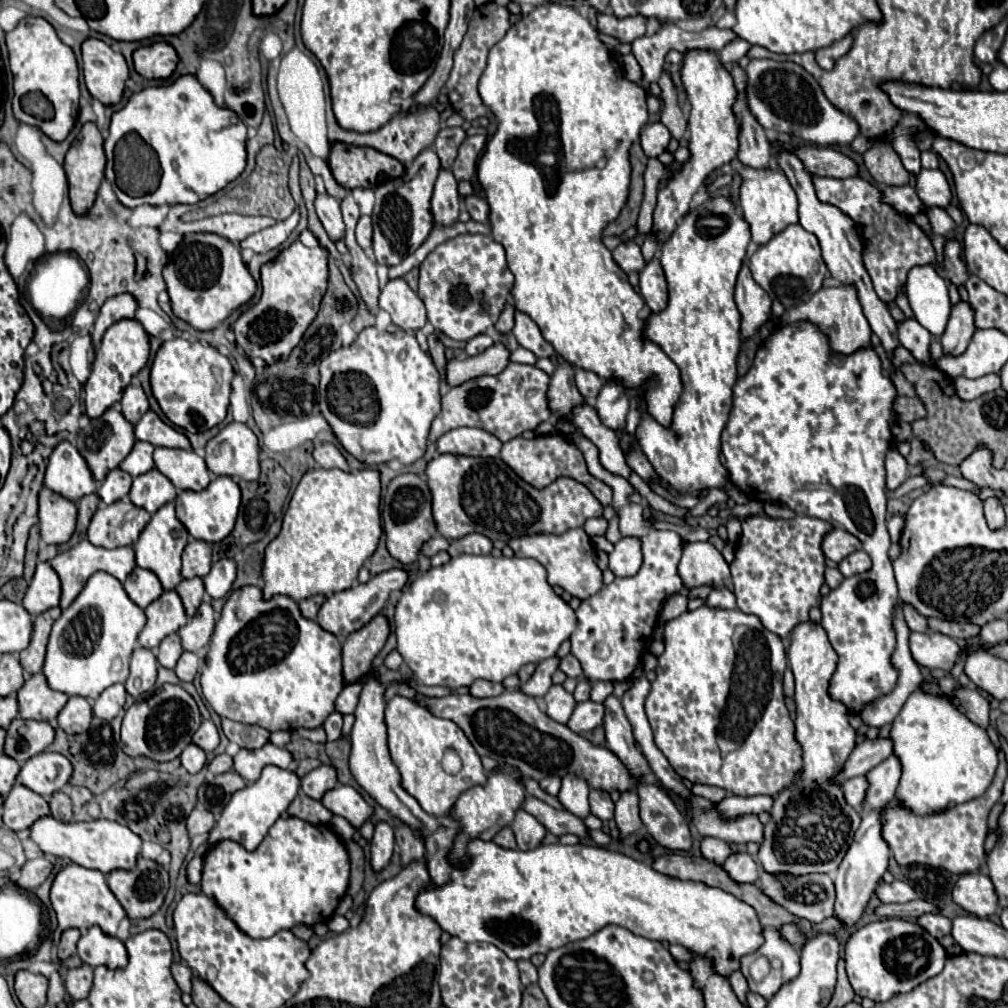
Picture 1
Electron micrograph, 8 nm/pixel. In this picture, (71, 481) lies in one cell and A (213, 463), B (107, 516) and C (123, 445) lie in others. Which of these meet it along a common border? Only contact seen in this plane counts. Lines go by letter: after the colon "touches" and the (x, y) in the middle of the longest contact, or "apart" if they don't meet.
A: apart
B: apart
C: touches (86, 464)

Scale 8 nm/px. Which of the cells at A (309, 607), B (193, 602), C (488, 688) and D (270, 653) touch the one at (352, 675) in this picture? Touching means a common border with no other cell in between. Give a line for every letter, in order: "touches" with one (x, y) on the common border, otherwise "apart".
A: apart
B: apart
C: apart
D: touches (341, 664)

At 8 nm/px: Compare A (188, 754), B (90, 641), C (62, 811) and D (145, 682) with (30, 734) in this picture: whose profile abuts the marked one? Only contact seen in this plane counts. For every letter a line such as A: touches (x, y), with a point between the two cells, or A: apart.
A: apart
B: apart
C: apart
D: apart

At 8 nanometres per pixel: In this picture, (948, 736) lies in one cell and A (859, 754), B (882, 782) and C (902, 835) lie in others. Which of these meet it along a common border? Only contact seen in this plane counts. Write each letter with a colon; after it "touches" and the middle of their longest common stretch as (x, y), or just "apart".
A: touches (892, 742)
B: touches (901, 773)
C: touches (952, 805)

